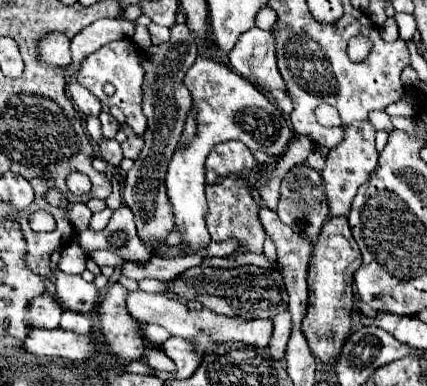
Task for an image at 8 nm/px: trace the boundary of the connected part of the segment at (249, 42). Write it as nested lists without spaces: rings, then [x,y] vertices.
[[[253,27],[251,31],[243,33],[237,41],[237,45],[233,47],[233,51],[229,53],[229,61],[231,67],[235,69],[235,73],[243,75],[245,79],[249,79],[265,97],[269,97],[279,109],[283,109],[285,113],[293,111],[293,105],[289,101],[287,95],[287,87],[285,81],[277,69],[277,53],[275,53],[275,33],[273,31],[263,31],[259,27]]]

